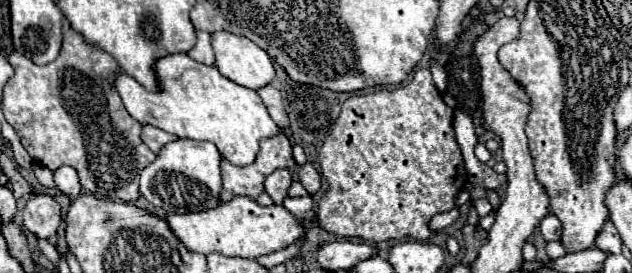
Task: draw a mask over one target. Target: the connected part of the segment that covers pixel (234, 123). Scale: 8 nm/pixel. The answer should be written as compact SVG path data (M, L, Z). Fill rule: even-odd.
M171 54L155 64L161 92L149 92L133 84L131 76L119 74L115 88L123 98L127 112L141 124L151 124L179 138L213 142L225 160L235 166L247 166L257 158L259 142L279 134L279 126L269 116L255 90L239 86L225 78L215 66L205 66L187 54Z

